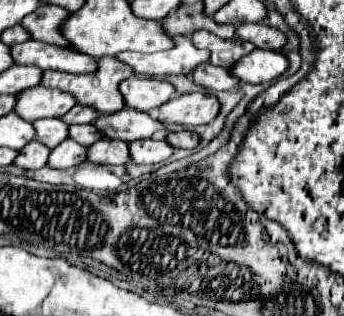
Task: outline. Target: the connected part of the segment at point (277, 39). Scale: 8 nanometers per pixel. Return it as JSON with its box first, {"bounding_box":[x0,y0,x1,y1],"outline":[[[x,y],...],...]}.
{"bounding_box":[236,23,286,49],"outline":[[[244,23],[238,25],[236,35],[244,41],[254,43],[260,49],[282,49],[286,45],[286,35],[264,23]]]}

